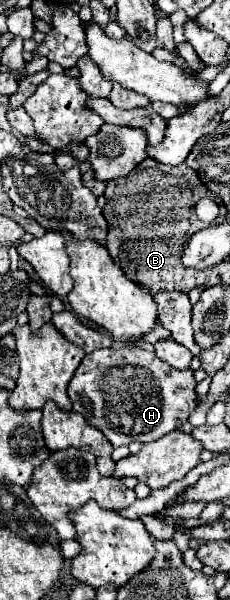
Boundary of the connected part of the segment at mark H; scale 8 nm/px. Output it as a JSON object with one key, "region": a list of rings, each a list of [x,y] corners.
{"region":[[[106,348],[84,356],[74,378],[68,384],[68,396],[72,400],[72,410],[80,412],[92,426],[96,426],[112,446],[128,446],[130,442],[152,442],[160,436],[186,424],[190,414],[200,406],[202,398],[196,394],[196,380],[190,368],[176,370],[154,352],[140,348]]]}

